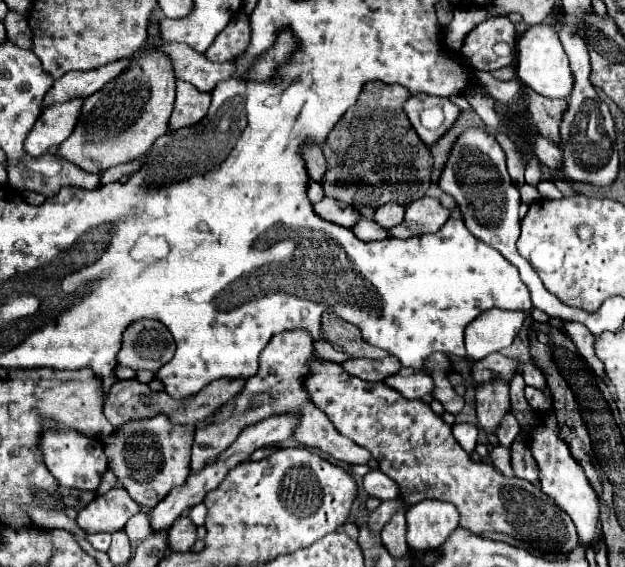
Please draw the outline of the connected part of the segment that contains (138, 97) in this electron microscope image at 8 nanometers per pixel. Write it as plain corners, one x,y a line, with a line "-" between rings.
152,17
150,19
150,39
148,39
146,47
142,47
134,55
132,67
128,71
124,71
124,75
120,75
118,79
106,83
98,93
84,99
82,115
78,119
74,133
60,145
62,159
78,165
80,169
84,169
88,173
102,173
114,165
140,159
154,145
154,141
168,131
168,119
170,119
170,113
174,107
176,79
174,79
174,69
172,69
170,59
164,53
158,55
156,43
158,43
158,23

